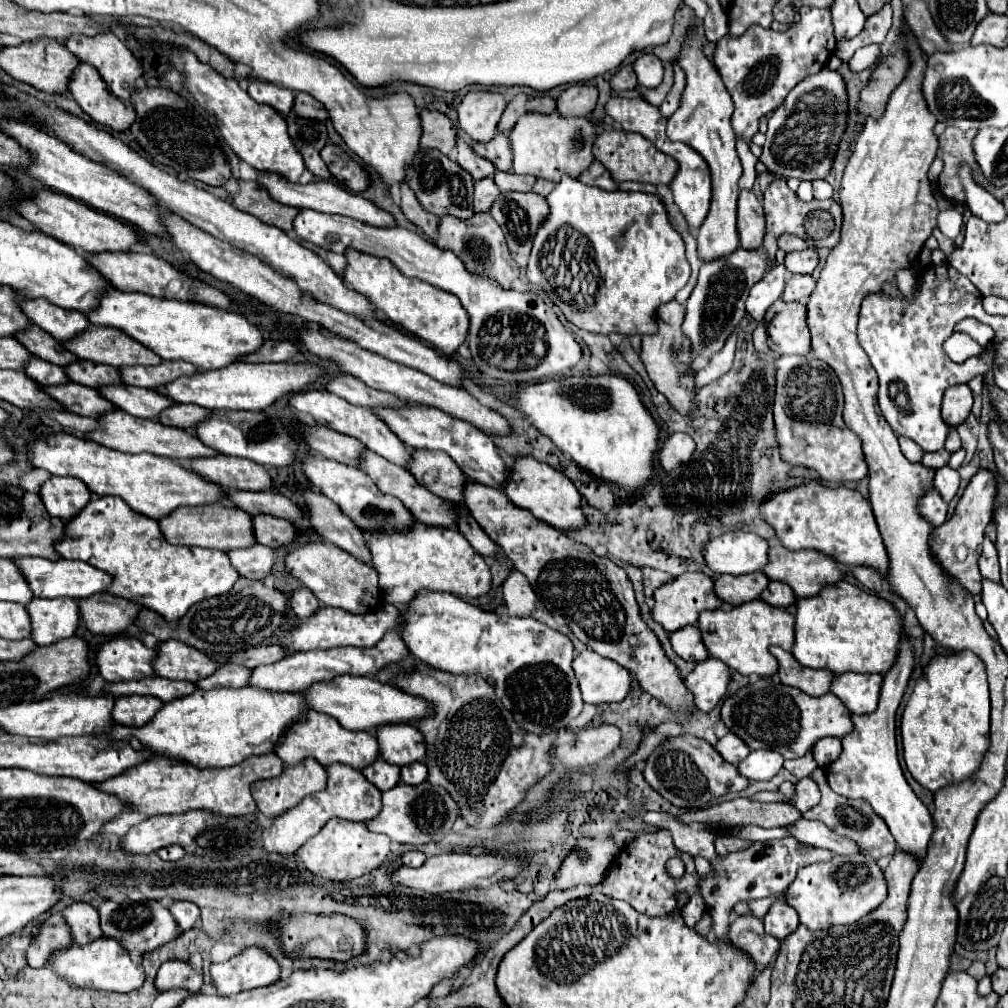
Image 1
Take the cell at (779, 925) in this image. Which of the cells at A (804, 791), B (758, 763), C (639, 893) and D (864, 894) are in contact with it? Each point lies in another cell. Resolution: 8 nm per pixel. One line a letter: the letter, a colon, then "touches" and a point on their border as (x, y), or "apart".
A: apart
B: apart
C: apart
D: touches (794, 911)

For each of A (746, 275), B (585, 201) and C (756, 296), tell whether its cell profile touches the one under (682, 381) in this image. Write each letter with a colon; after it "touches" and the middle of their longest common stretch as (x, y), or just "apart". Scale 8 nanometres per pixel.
A: touches (685, 333)
B: touches (655, 319)
C: apart

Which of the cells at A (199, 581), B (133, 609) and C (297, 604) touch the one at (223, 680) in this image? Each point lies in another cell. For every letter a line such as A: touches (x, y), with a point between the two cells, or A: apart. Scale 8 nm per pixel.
A: apart
B: apart
C: apart

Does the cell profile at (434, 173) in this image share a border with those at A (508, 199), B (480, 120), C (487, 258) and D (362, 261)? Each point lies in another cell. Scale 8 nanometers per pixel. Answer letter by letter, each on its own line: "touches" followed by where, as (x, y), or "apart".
A: apart
B: apart
C: touches (457, 216)
D: apart

